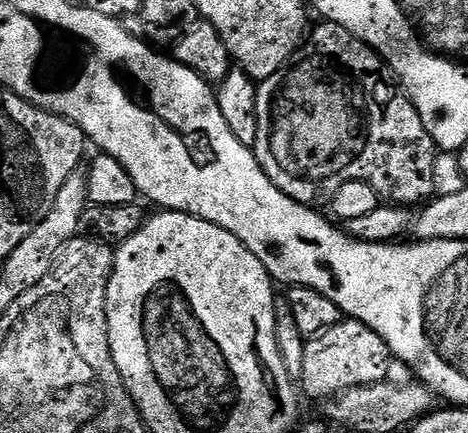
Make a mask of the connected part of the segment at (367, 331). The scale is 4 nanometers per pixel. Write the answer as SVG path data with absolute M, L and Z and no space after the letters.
M346 318L328 328L328 332L306 342L300 390L305 397L307 394L310 398L325 400L348 388L385 382L389 375L386 373L390 370L390 362L392 363L392 355L382 337L372 332L368 324L357 322L354 318Z

